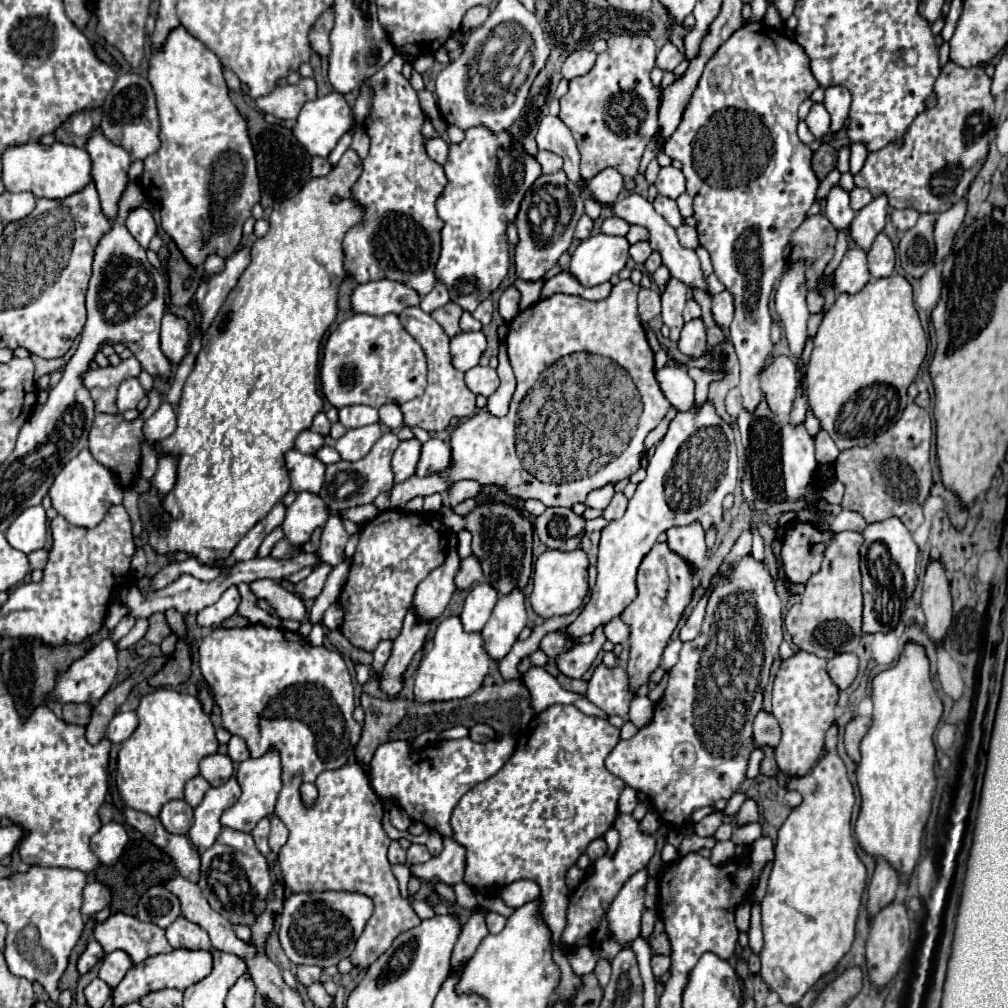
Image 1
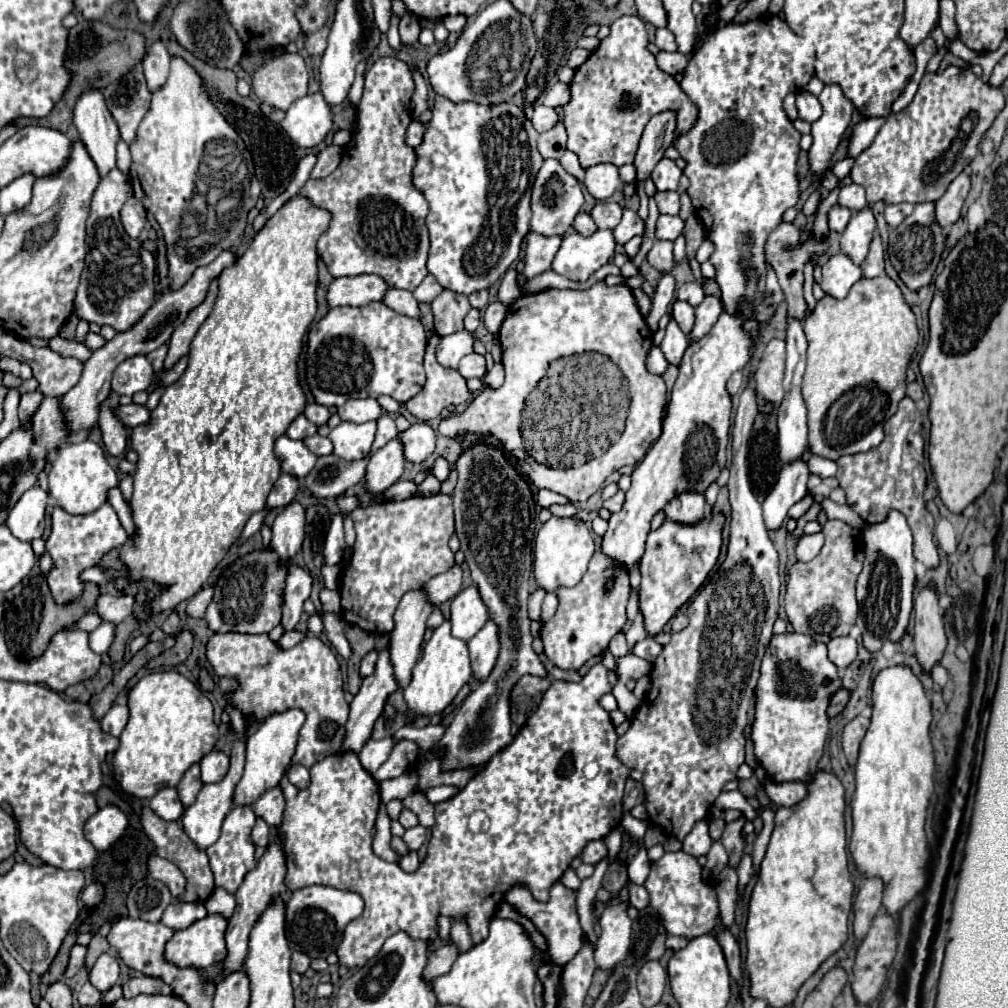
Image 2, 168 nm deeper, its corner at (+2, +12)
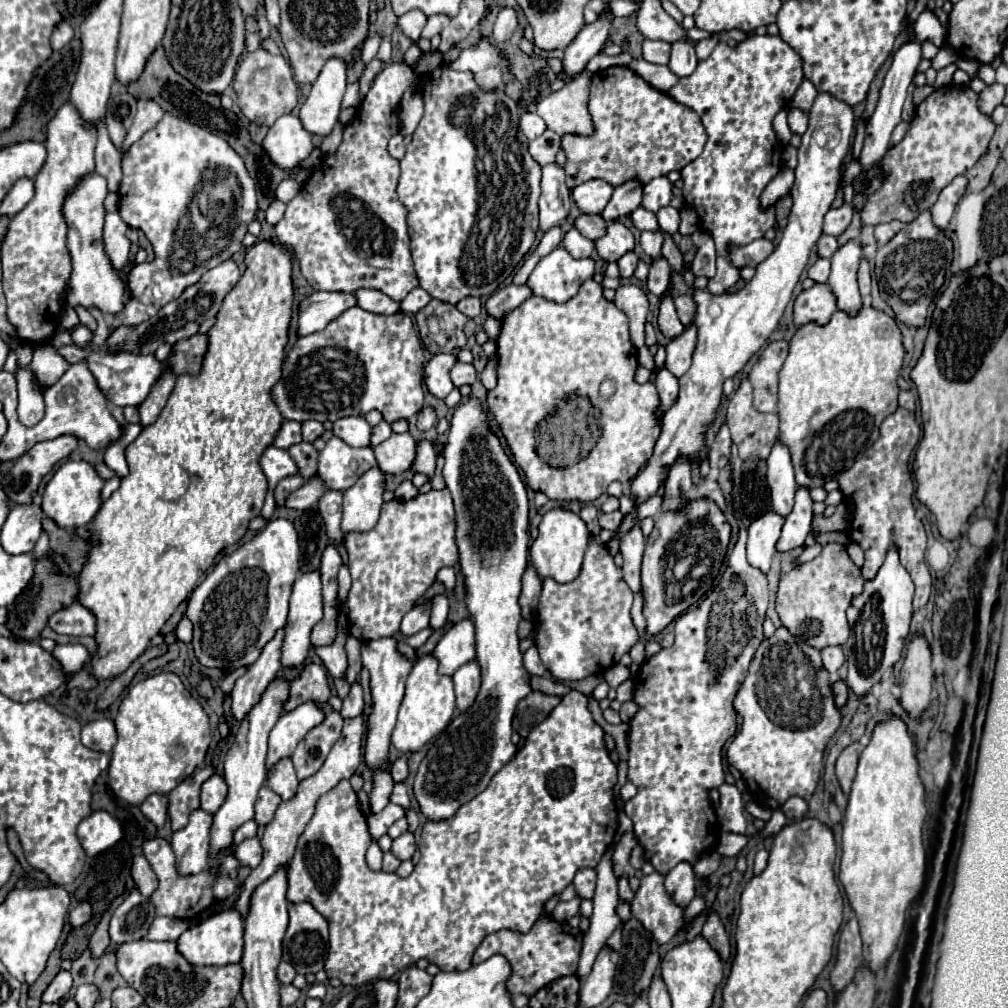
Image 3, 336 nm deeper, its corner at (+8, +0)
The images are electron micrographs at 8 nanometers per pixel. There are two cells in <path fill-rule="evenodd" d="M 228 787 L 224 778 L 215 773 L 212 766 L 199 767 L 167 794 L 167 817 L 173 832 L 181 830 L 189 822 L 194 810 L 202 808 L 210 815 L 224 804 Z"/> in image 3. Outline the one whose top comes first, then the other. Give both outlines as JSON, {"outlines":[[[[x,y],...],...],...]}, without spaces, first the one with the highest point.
{"outlines":[[[[201,766],[167,794],[169,801],[167,817],[173,832],[184,828],[189,822],[190,814],[200,807],[202,784],[213,774],[215,770],[212,766],[204,768]]],[[[215,773],[211,778],[205,780],[201,787],[200,807],[210,815],[216,814],[217,809],[224,804],[228,794],[228,787],[224,778]]]]}

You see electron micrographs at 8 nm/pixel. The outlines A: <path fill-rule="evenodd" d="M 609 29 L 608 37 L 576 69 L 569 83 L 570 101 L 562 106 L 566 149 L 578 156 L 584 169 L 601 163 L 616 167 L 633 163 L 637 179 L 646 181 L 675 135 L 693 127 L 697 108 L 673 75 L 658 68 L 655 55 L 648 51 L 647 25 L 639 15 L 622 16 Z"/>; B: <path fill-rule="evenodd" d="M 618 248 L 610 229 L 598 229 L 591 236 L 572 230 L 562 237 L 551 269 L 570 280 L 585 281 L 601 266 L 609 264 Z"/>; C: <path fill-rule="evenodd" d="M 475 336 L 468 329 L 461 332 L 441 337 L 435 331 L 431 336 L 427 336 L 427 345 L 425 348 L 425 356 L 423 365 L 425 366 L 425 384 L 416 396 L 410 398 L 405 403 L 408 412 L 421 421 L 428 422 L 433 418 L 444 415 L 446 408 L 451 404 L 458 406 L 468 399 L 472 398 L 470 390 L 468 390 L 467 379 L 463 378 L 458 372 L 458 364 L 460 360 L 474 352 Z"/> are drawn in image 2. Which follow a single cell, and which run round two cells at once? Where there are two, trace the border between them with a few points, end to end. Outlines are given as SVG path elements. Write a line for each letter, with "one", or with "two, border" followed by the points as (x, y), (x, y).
A: two, border (675, 134), (676, 113), (672, 110), (659, 111), (645, 124), (635, 151), (633, 163)
B: one
C: two, border (442, 337), (436, 347), (435, 358), (443, 366), (456, 369)

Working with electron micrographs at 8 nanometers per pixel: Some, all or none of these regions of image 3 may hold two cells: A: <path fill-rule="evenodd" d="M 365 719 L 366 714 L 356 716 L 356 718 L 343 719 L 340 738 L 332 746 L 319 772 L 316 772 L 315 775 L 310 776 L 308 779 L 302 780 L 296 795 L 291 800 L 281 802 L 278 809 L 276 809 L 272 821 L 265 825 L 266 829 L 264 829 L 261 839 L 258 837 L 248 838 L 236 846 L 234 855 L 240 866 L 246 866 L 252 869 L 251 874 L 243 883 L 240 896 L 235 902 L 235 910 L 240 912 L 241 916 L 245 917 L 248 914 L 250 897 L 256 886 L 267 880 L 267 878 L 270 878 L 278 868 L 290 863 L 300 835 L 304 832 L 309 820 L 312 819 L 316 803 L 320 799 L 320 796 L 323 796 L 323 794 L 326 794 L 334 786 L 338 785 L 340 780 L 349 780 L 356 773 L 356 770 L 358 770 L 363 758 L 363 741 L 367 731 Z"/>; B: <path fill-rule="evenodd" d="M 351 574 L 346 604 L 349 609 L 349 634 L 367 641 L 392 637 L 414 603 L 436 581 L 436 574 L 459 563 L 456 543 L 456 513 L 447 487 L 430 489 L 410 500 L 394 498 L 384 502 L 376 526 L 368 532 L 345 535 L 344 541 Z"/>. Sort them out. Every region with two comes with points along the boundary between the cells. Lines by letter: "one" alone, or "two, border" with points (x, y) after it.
A: two, border (260, 839), (262, 858), (257, 866), (252, 869)
B: one

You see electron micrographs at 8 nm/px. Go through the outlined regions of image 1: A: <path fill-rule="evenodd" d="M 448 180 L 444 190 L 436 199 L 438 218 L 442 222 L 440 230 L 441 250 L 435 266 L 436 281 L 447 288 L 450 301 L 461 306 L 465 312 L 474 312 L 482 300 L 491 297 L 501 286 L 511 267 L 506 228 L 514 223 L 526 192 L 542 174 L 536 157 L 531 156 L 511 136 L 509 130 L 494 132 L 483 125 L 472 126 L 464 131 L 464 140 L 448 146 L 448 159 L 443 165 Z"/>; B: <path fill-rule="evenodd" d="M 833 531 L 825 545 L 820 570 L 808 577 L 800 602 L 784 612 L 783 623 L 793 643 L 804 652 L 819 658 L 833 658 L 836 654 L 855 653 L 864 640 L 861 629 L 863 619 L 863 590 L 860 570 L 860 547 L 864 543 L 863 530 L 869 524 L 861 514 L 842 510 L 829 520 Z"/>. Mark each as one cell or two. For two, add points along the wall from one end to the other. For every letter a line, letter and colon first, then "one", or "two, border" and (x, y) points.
A: one
B: two, border (833, 533), (843, 530), (858, 531), (860, 533)

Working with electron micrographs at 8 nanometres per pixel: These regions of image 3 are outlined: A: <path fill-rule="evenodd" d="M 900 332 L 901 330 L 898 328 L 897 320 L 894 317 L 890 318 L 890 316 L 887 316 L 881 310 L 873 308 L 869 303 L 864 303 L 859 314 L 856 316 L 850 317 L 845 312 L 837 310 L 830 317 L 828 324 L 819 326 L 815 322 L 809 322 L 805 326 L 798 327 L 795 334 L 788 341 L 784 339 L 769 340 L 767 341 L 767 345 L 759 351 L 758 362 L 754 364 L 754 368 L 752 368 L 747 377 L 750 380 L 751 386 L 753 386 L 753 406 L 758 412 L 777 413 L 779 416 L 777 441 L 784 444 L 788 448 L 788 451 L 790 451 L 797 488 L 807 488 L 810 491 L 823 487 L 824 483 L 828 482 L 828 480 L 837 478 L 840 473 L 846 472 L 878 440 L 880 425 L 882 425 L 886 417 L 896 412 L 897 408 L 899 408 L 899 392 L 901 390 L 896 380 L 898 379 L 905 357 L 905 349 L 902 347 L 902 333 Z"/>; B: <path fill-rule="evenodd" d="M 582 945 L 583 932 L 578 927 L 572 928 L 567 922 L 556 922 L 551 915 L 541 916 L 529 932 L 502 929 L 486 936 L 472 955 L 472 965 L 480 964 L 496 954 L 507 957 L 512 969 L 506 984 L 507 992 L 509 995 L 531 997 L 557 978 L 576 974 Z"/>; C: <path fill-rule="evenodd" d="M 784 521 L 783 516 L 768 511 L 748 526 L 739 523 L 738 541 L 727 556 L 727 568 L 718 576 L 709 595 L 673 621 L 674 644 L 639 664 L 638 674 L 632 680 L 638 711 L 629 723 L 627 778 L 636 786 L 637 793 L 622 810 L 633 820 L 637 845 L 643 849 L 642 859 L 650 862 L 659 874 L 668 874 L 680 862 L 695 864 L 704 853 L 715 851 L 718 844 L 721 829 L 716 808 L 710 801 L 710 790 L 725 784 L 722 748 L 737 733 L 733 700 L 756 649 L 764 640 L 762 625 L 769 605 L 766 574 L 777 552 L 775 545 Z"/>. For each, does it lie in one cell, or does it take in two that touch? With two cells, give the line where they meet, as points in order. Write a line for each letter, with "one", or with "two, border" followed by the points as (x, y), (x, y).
A: two, border (788, 340), (787, 354), (777, 371), (777, 412)
B: one
C: two, border (747, 526), (745, 539), (746, 560), (765, 575)

